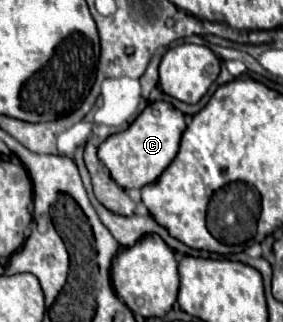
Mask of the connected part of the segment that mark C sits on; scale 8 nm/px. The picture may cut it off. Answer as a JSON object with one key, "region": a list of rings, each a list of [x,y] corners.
{"region":[[[153,102],[149,104],[137,120],[123,132],[109,136],[99,146],[99,160],[109,168],[111,178],[123,188],[143,188],[145,184],[155,182],[161,172],[171,164],[177,156],[179,140],[185,130],[185,116],[167,102]]]}

